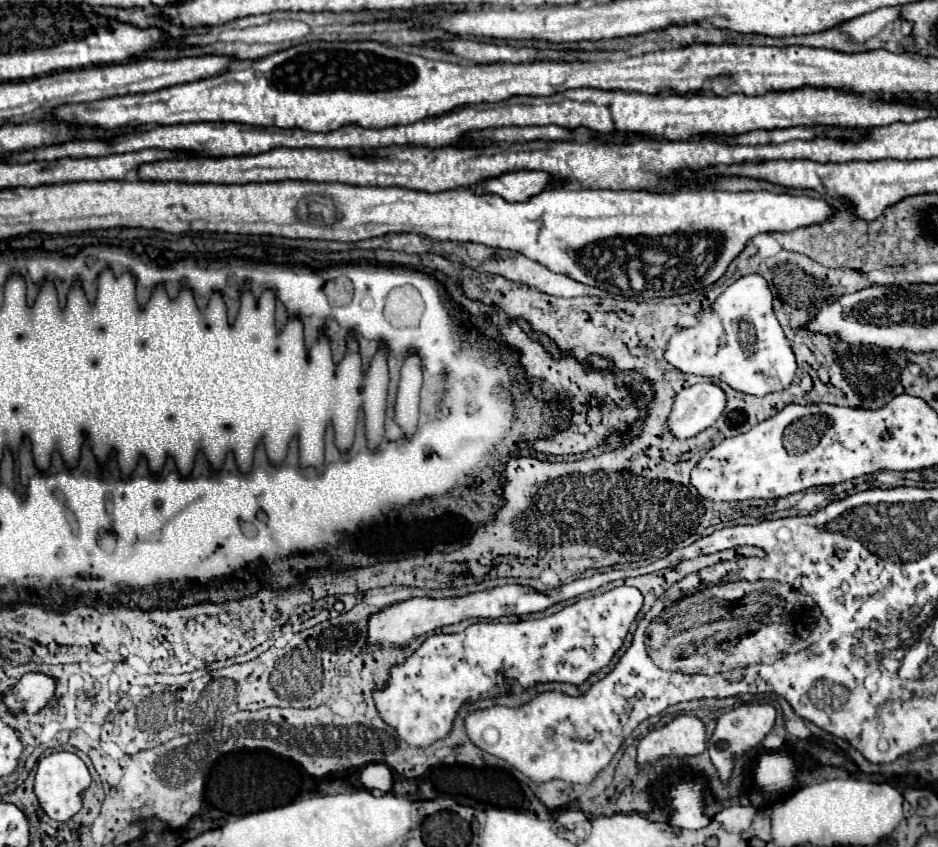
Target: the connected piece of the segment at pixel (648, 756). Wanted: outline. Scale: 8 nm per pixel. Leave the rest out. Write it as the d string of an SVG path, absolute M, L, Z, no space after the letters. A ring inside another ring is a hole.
M677 716L663 728L651 730L637 746L637 764L647 768L659 758L697 756L705 750L705 726L695 716Z

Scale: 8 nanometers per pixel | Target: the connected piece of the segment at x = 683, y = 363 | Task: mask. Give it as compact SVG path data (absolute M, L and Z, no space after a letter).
M759 274L731 284L715 304L699 316L699 324L679 330L665 352L665 360L683 374L719 378L733 390L753 396L779 392L793 382L795 356L771 308L771 290Z

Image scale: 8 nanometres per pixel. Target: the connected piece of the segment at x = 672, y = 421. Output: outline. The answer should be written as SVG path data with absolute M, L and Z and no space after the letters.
M699 382L681 390L673 398L673 408L667 416L667 430L675 438L691 438L715 424L725 408L725 392L711 384Z

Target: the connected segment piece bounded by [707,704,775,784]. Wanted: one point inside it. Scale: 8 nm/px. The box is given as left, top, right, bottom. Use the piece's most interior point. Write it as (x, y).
(741, 730)

